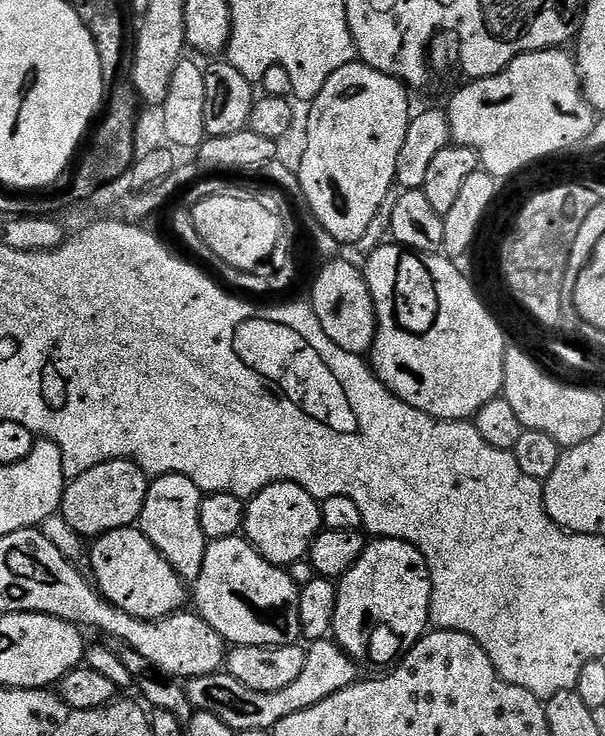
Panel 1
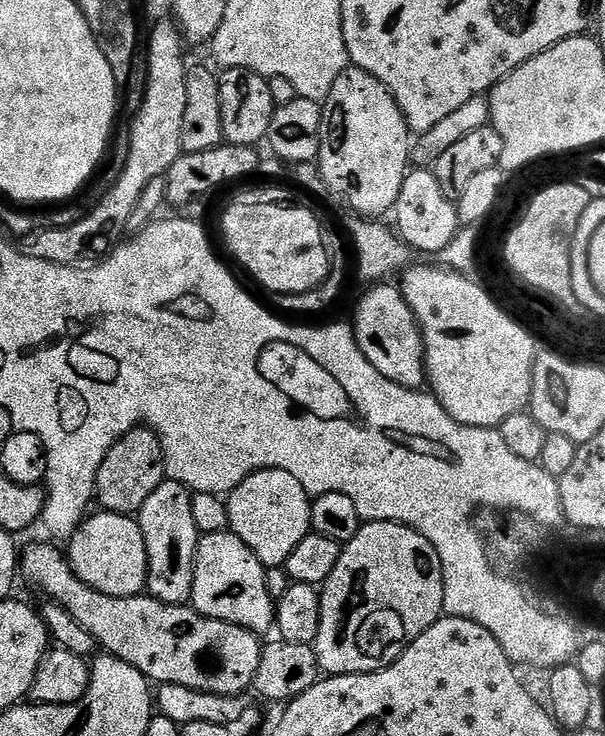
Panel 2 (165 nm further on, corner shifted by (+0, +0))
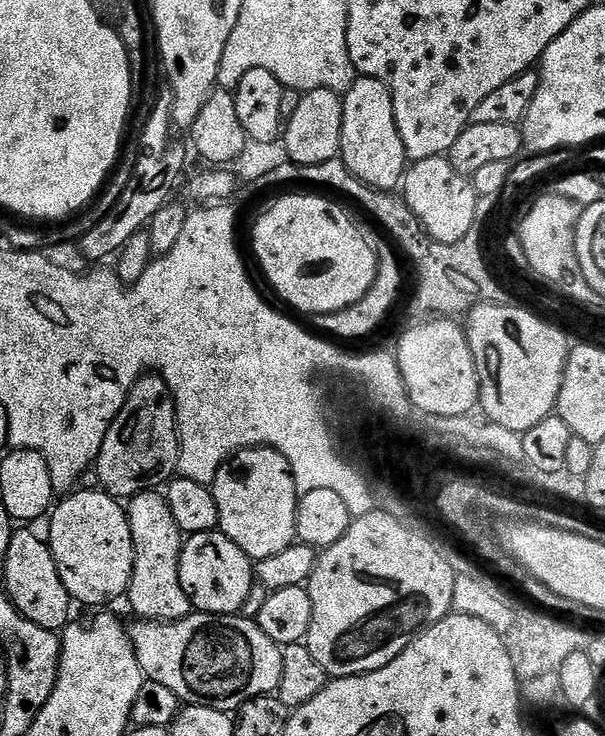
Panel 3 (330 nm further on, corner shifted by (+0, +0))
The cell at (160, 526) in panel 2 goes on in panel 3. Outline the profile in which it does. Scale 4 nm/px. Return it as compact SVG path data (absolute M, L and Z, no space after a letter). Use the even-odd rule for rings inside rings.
M156 490L140 492L127 501L126 511L134 546L134 566L126 601L142 620L175 622L191 616L194 609L186 590L182 590L180 555L184 549L185 533L181 532L166 498Z

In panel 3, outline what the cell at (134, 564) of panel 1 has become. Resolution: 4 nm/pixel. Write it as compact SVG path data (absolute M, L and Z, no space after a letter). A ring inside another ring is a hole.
M76 490L71 494L65 495L53 507L50 513L50 521L52 525L49 526L48 532L46 531L46 539L48 541L48 549L54 554L54 562L58 566L58 578L62 578L62 586L66 586L69 596L77 605L80 604L100 604L96 606L108 606L111 600L116 600L127 593L130 586L130 578L132 577L132 567L134 566L134 546L132 545L132 535L130 534L130 522L128 521L128 514L125 505L121 503L115 496L109 496L103 490Z

